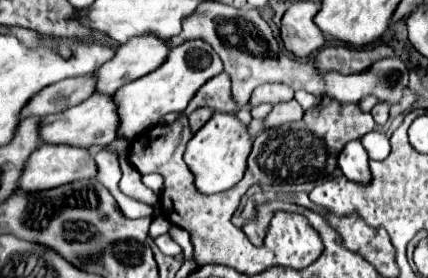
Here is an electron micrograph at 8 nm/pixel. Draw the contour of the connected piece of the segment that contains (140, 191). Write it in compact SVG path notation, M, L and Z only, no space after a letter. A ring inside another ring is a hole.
M121 158L121 160L119 160L119 168L121 168L121 172L123 172L123 178L121 178L121 182L119 182L119 190L121 190L123 194L127 194L127 196L131 196L131 198L135 198L135 200L139 200L139 202L143 202L143 204L149 204L149 206L153 206L153 204L159 202L157 194L153 194L153 192L141 182L141 174L127 162L127 158Z

